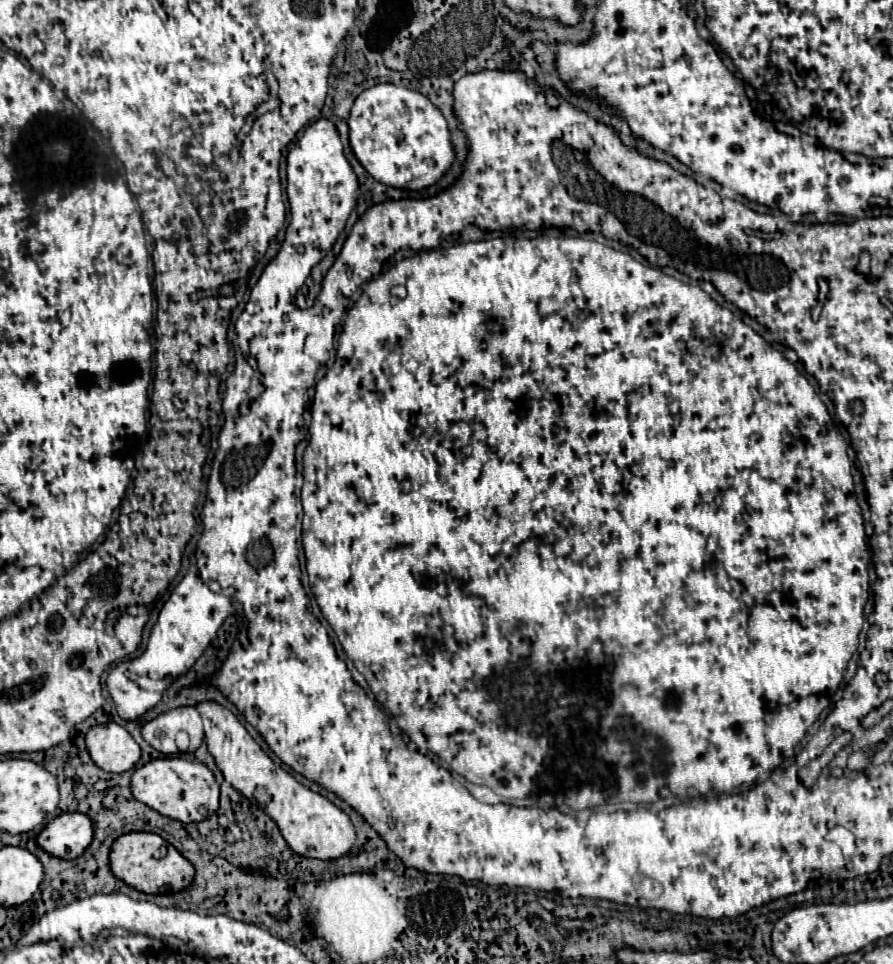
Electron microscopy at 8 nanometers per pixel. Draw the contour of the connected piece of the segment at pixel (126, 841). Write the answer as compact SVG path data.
M128 833L118 837L112 845L110 867L118 879L142 893L160 893L162 887L168 887L170 893L182 891L194 881L196 875L192 863L180 855L172 843L154 833Z

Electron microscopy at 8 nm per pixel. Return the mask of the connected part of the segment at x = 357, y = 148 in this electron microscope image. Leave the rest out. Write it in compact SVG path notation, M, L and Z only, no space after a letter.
M392 83L362 91L348 119L350 145L362 167L380 183L420 191L434 185L452 167L456 151L442 111L422 93Z

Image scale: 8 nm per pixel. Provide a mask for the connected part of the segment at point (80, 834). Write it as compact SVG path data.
M72 811L62 813L50 821L38 835L38 845L60 859L80 857L94 839L92 819L88 815Z

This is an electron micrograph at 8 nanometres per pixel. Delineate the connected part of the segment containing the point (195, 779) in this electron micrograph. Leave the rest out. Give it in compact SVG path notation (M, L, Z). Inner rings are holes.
M170 757L170 759L153 759L140 769L136 769L132 775L132 795L138 801L152 807L154 811L158 811L160 815L166 815L182 823L194 823L202 821L206 815L218 809L220 785L216 783L214 773L204 763ZM200 807L206 807L208 813L200 813Z

